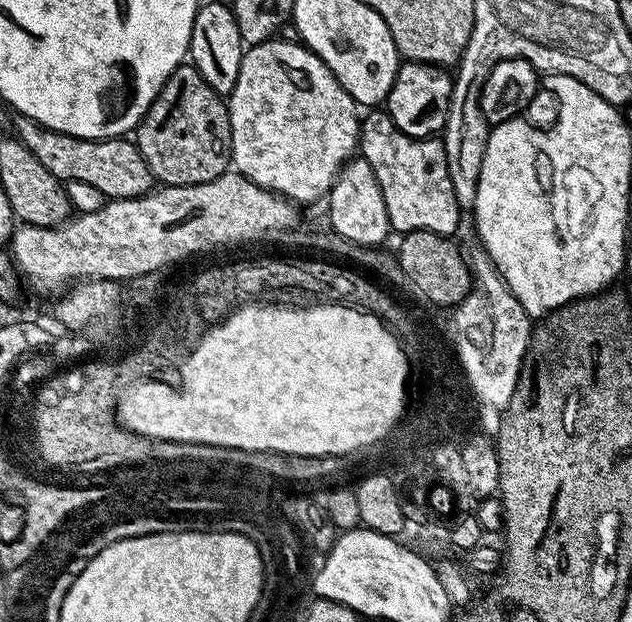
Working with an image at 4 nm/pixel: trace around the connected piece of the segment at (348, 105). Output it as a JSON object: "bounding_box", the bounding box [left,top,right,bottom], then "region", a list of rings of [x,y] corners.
{"bounding_box":[227,40,359,202],"region":[[[270,40],[250,46],[242,53],[239,80],[227,96],[231,124],[231,162],[236,173],[265,190],[281,194],[290,202],[317,202],[328,195],[342,166],[359,150],[359,107],[318,54],[300,41]]]}

